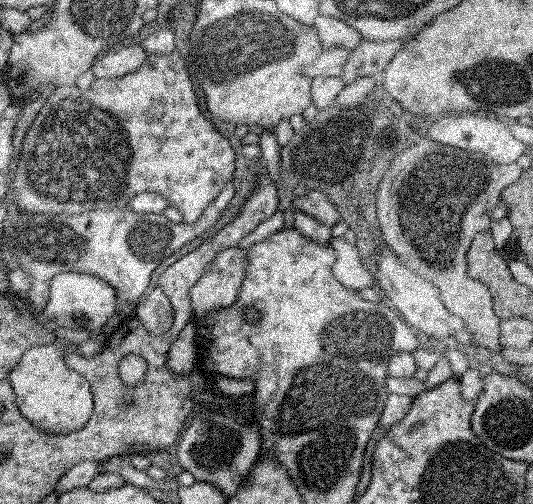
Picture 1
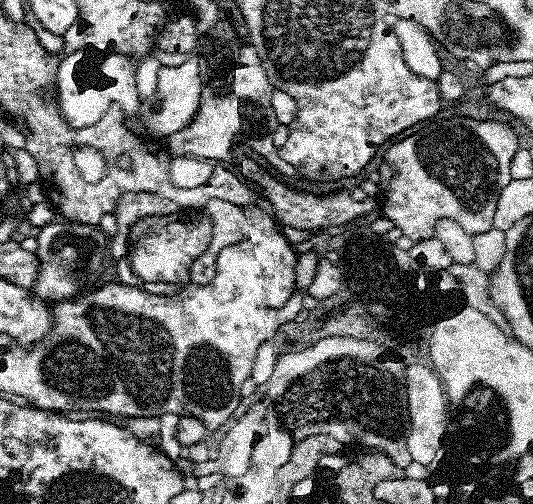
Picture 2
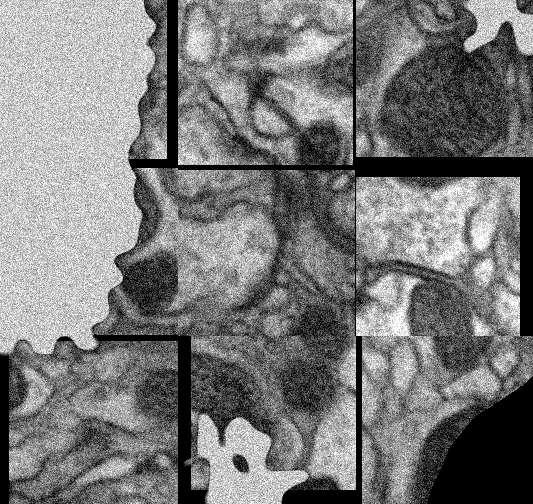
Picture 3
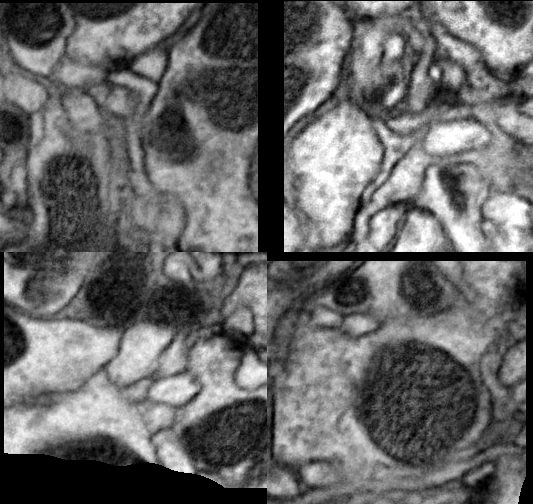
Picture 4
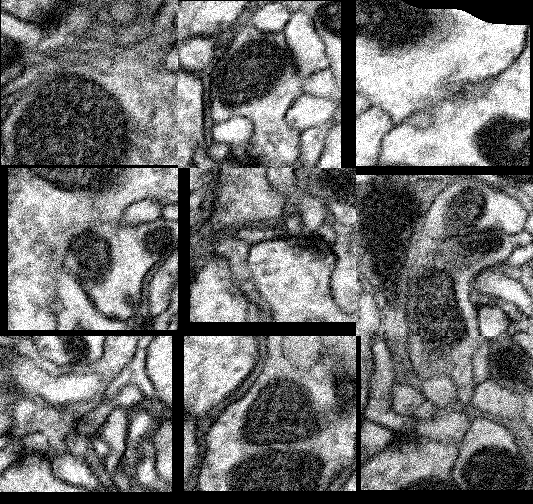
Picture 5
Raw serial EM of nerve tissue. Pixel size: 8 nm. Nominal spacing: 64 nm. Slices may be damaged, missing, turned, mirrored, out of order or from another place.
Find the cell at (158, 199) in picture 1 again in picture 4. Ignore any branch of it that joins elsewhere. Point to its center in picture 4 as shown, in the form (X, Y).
(354, 325)

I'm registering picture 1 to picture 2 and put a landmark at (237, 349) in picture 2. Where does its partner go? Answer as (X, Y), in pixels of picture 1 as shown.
(338, 300)

